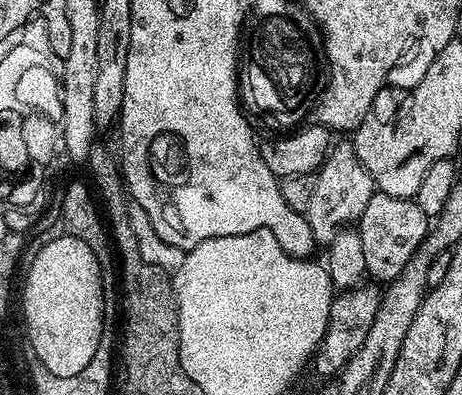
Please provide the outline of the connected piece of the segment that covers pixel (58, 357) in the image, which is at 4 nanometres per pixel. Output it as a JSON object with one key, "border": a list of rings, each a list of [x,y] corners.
{"border":[[[60,233],[60,238],[51,238],[35,254],[27,279],[23,282],[23,318],[30,342],[30,351],[35,353],[53,378],[77,376],[93,360],[105,329],[103,323],[103,277],[97,264],[97,256],[85,240],[77,240],[72,234]]]}

